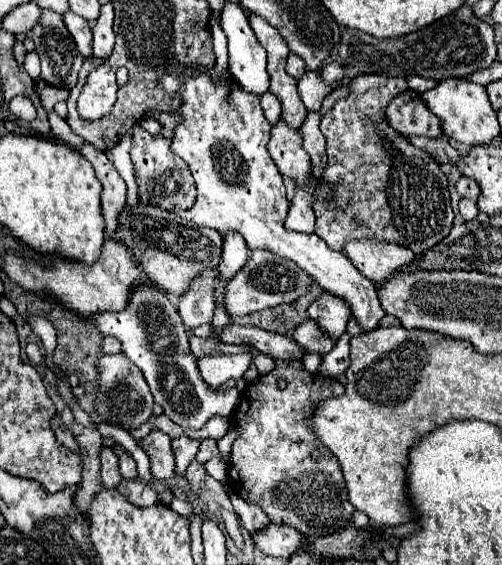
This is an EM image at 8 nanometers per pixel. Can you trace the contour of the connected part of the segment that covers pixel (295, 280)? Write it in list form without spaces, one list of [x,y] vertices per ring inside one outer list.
[[[255,249],[249,263],[227,281],[227,287],[223,291],[223,307],[231,317],[237,317],[237,315],[255,313],[267,307],[275,307],[281,303],[291,303],[307,293],[309,283],[311,283],[311,277],[307,277],[307,273],[303,273],[295,263],[275,257],[269,251]]]

